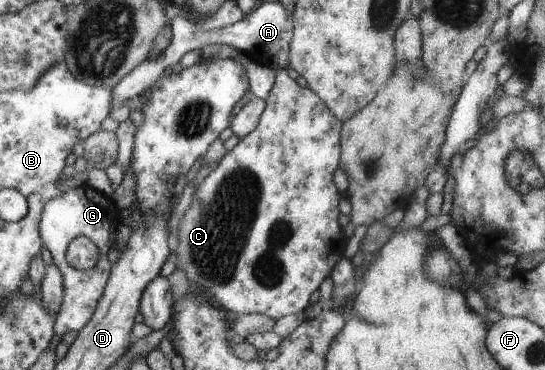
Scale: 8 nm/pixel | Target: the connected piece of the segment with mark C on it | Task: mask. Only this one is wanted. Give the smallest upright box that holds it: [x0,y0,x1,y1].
[172,68,347,320]

